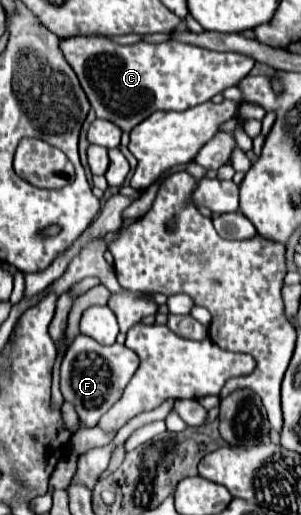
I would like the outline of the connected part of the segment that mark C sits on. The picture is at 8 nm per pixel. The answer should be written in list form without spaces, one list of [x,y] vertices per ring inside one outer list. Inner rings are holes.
[[[75,36],[61,40],[65,60],[75,70],[97,118],[131,132],[157,110],[187,110],[211,100],[229,86],[237,86],[253,68],[253,58],[235,52],[211,52],[193,44],[167,40],[161,44],[117,44],[99,36]]]

